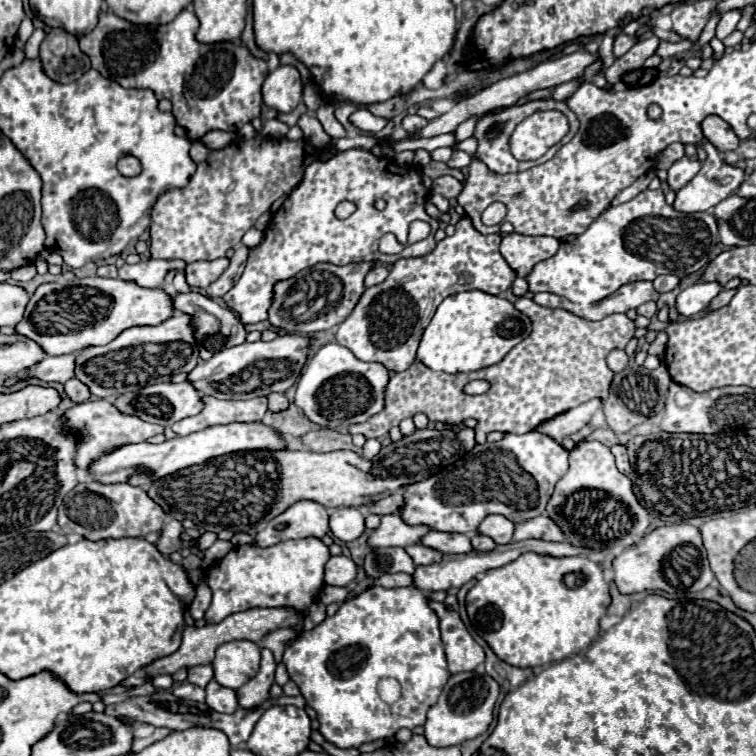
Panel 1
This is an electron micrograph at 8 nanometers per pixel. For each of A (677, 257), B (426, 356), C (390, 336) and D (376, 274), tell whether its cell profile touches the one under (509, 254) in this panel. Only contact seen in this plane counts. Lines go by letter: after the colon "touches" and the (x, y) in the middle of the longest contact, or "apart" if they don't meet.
A: touches (542, 260)
B: apart
C: touches (504, 257)
D: apart

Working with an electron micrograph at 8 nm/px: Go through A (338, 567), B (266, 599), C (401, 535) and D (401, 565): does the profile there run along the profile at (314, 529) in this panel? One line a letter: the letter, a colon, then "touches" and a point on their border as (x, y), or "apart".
A: apart
B: touches (287, 539)
C: apart
D: apart

